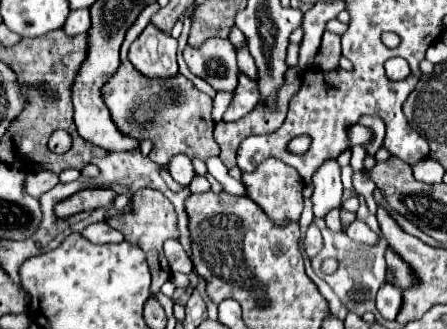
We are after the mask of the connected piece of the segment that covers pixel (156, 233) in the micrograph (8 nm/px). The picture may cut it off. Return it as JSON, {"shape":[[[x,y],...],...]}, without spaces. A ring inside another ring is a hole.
{"shape":[[[142,188],[133,194],[131,212],[121,212],[121,214],[111,216],[111,218],[107,218],[107,224],[111,228],[117,228],[125,236],[125,240],[135,242],[137,246],[141,246],[145,250],[147,262],[149,262],[149,268],[151,268],[151,276],[153,276],[151,294],[155,296],[159,292],[159,288],[171,278],[171,270],[169,270],[167,258],[163,254],[163,242],[167,238],[175,238],[175,240],[179,238],[177,212],[175,212],[173,204],[160,191],[152,188]]]}

